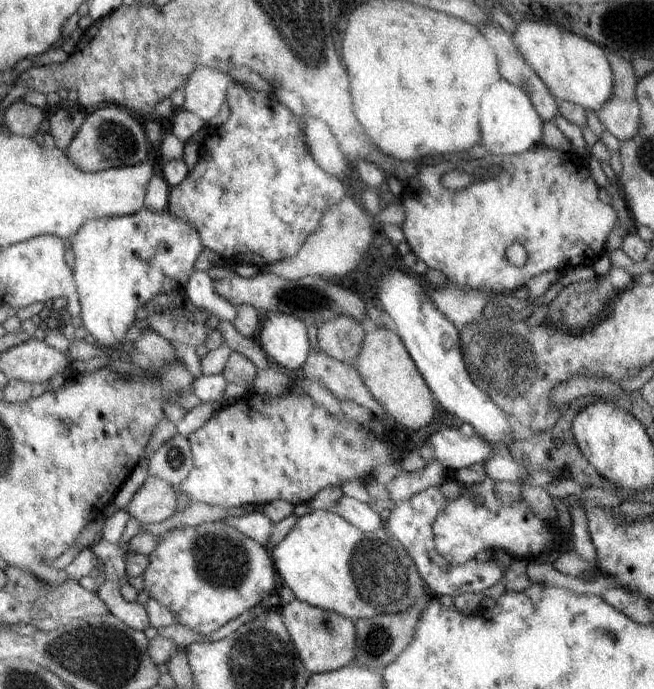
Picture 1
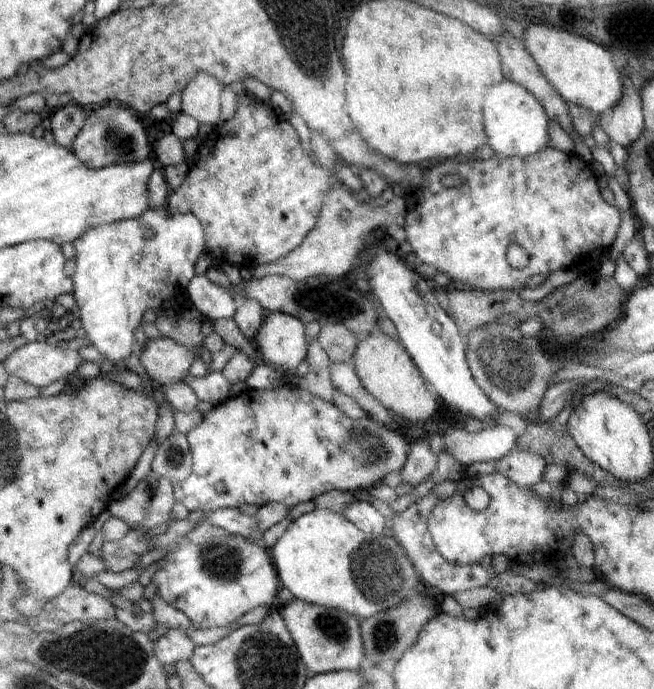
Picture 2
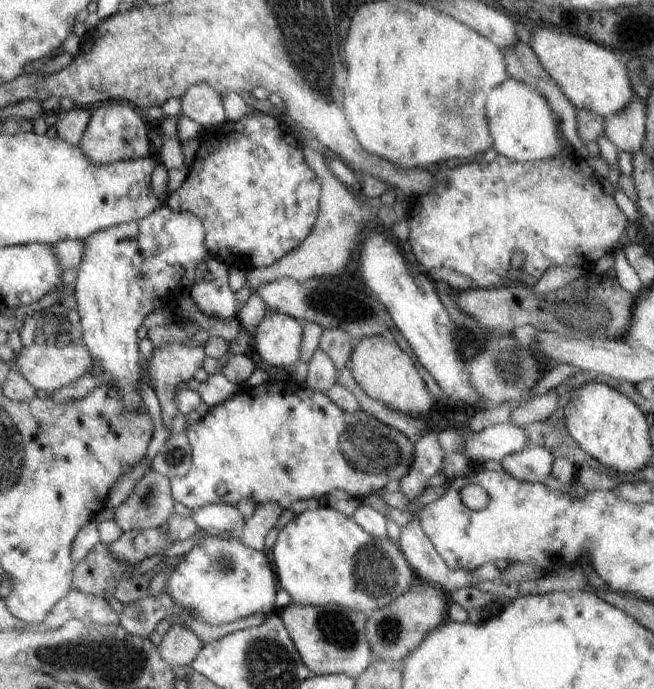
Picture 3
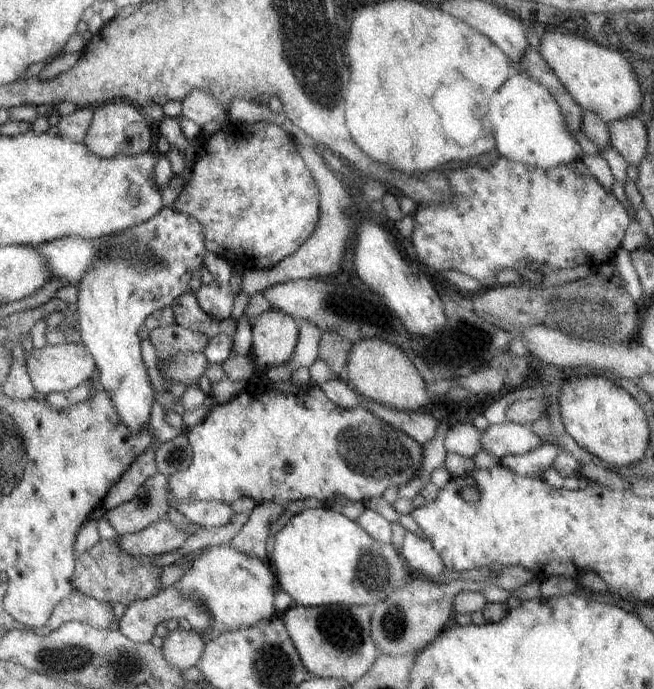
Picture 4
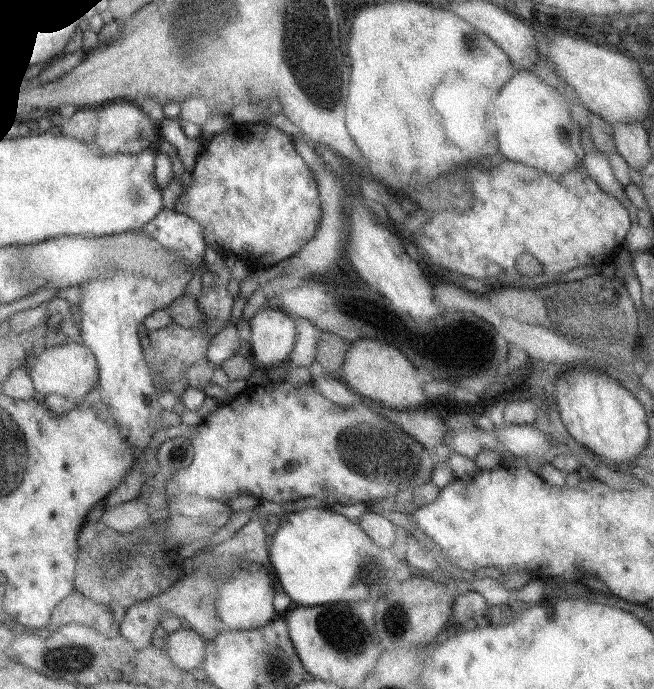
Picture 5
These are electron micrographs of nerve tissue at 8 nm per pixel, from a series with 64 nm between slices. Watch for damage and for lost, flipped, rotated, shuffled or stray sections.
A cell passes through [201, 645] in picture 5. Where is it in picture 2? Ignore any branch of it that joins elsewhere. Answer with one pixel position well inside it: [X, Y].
[175, 647]

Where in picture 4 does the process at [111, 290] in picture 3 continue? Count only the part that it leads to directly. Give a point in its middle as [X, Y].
[114, 298]

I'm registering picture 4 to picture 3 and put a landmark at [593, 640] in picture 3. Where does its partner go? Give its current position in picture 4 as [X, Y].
[593, 640]

